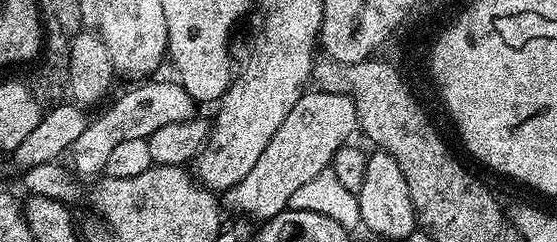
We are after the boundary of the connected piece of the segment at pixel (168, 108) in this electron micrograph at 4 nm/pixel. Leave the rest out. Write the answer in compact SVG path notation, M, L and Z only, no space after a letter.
M162 79L159 83L154 81L142 81L131 91L126 91L98 120L87 122L84 133L72 146L74 153L73 170L82 175L97 176L105 168L108 161L108 153L120 145L120 141L132 141L133 139L147 139L160 125L168 125L170 121L182 121L195 118L196 100L182 88L181 83Z

